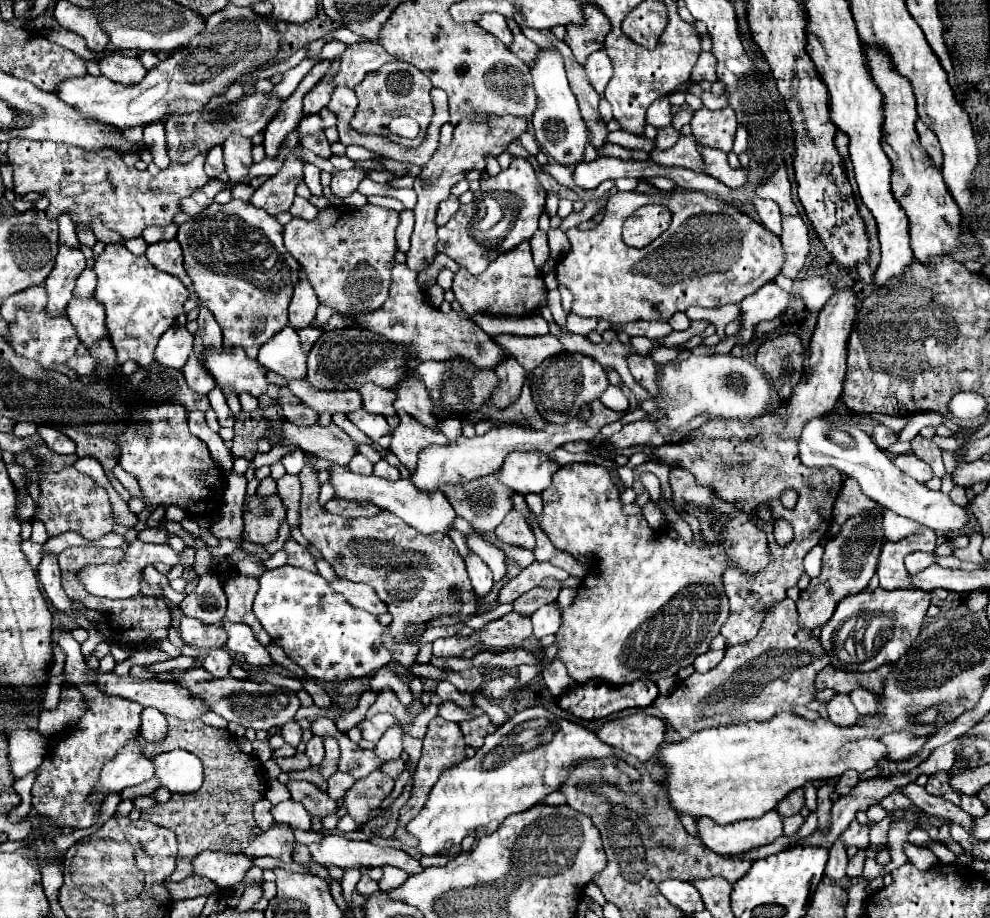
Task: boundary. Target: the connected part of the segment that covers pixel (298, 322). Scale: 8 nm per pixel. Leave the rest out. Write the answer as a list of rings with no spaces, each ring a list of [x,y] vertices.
[[[300,271],[300,285],[296,287],[294,297],[290,301],[290,327],[296,331],[310,327],[316,317],[316,309],[318,309],[318,297],[312,285],[308,285],[306,273]]]

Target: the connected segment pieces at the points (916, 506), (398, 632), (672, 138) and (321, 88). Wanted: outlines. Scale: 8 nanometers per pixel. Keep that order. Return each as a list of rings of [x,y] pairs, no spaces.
[[[832,417],[812,419],[802,431],[802,437],[798,439],[798,447],[800,447],[800,459],[804,465],[838,469],[842,475],[856,479],[860,483],[860,489],[884,509],[890,509],[902,517],[908,517],[936,533],[956,537],[964,533],[970,521],[970,515],[966,513],[966,509],[952,503],[948,495],[944,495],[942,491],[930,491],[926,485],[904,475],[892,463],[892,459],[882,449],[876,447],[870,435],[866,435],[856,425],[850,427],[844,423],[836,423],[832,421]]]
[[[308,461],[298,477],[302,483],[302,535],[324,555],[338,577],[356,583],[368,583],[376,589],[378,597],[388,605],[388,611],[394,619],[390,625],[394,643],[418,643],[408,641],[406,637],[406,629],[410,625],[424,627],[438,615],[474,615],[478,611],[476,593],[466,573],[464,559],[456,551],[456,545],[450,537],[438,533],[422,535],[388,511],[382,511],[382,517],[358,517],[352,521],[330,515],[318,503],[320,491],[314,463]]]
[[[668,125],[668,127],[664,127],[664,129],[658,129],[658,133],[656,133],[656,143],[658,143],[660,149],[668,149],[668,147],[672,147],[672,145],[676,143],[678,135],[680,135],[680,133],[678,133],[672,125]]]
[[[334,59],[332,61],[332,67],[330,67],[330,73],[304,97],[304,115],[310,115],[320,113],[320,109],[324,109],[330,101],[330,95],[332,95],[332,75],[336,73],[336,69],[340,67],[340,59]]]

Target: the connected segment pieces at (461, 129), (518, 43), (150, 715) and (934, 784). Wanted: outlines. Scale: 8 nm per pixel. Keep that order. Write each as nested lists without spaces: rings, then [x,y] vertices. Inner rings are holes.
[[[490,117],[488,121],[472,121],[472,119],[464,119],[460,125],[456,125],[454,129],[454,139],[450,147],[442,147],[438,145],[436,153],[432,155],[432,159],[422,167],[420,177],[416,177],[414,181],[414,191],[418,193],[418,203],[414,207],[414,215],[416,215],[416,227],[412,233],[412,247],[406,253],[406,265],[414,271],[424,271],[436,257],[436,209],[438,205],[450,197],[450,189],[464,179],[464,173],[470,169],[482,171],[486,167],[484,163],[484,155],[494,155],[498,157],[500,153],[504,153],[508,149],[508,145],[512,141],[516,141],[524,131],[528,131],[528,121],[524,117]]]
[[[510,17],[510,19],[506,19],[508,21],[508,27],[510,27],[510,31],[512,31],[512,35],[514,35],[514,41],[510,43],[510,51],[514,51],[526,65],[534,65],[536,63],[536,59],[538,59],[538,47],[530,41],[530,39],[526,39],[524,35],[522,35],[522,31],[520,31],[520,27],[516,25],[516,21]]]
[[[146,707],[142,711],[142,735],[152,743],[158,743],[168,735],[166,717],[158,709]]]
[[[938,772],[929,776],[925,789],[928,793],[943,797],[953,804],[960,805],[960,796],[949,785],[950,772]]]

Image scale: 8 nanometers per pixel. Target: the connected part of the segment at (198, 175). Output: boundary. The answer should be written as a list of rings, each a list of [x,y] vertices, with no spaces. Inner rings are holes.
[[[12,139],[8,143],[8,159],[14,167],[14,193],[26,195],[38,191],[49,199],[47,216],[56,221],[58,215],[68,213],[74,225],[90,225],[94,217],[100,217],[102,225],[120,233],[124,239],[140,237],[148,225],[170,225],[174,215],[180,213],[180,199],[192,195],[196,189],[204,187],[210,179],[204,171],[204,159],[207,153],[199,153],[190,163],[171,163],[156,175],[150,177],[146,171],[138,171],[134,166],[124,165],[121,157],[114,153],[82,151],[79,147],[55,143],[52,141],[30,141],[30,139]]]

